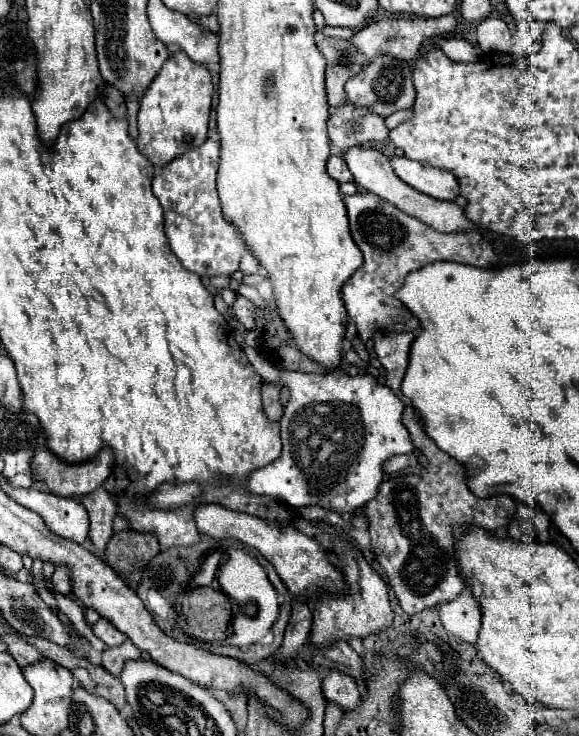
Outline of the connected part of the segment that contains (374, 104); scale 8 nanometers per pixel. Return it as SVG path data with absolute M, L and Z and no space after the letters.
M376 56L362 68L362 72L346 82L346 94L354 106L368 108L378 116L390 116L398 110L412 108L416 100L416 90L412 84L412 64L392 56Z

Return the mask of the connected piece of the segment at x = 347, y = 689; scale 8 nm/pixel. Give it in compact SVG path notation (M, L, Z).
M330 672L322 680L322 694L328 702L338 704L346 712L356 710L360 704L360 692L356 680L342 672Z

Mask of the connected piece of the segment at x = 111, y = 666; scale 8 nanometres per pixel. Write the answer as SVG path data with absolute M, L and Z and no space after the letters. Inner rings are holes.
M126 640L126 642L124 642L122 646L118 646L118 648L108 648L108 650L102 654L100 666L102 666L106 672L110 672L112 676L120 676L122 664L124 664L128 658L134 658L134 660L140 658L140 650L138 650L130 640Z

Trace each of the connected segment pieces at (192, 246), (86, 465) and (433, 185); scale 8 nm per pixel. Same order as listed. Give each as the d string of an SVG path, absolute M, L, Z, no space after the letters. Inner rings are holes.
M206 140L202 146L178 156L154 174L152 192L160 200L166 218L166 236L180 262L200 276L232 276L246 252L238 230L224 222L216 192L220 144Z
M108 448L100 450L100 454L90 460L90 462L82 462L82 464L64 464L62 460L58 460L56 456L46 449L36 450L32 460L30 460L30 468L32 468L32 476L38 482L46 482L46 488L50 494L54 496L62 496L62 498L76 498L76 496L86 496L90 492L94 492L96 488L100 488L104 484L104 480L108 478L108 472L114 466L114 458L110 454Z
M406 156L390 158L390 166L402 182L426 196L436 200L454 200L458 196L458 182L454 176L450 176L450 172L430 168L428 164L414 162Z

